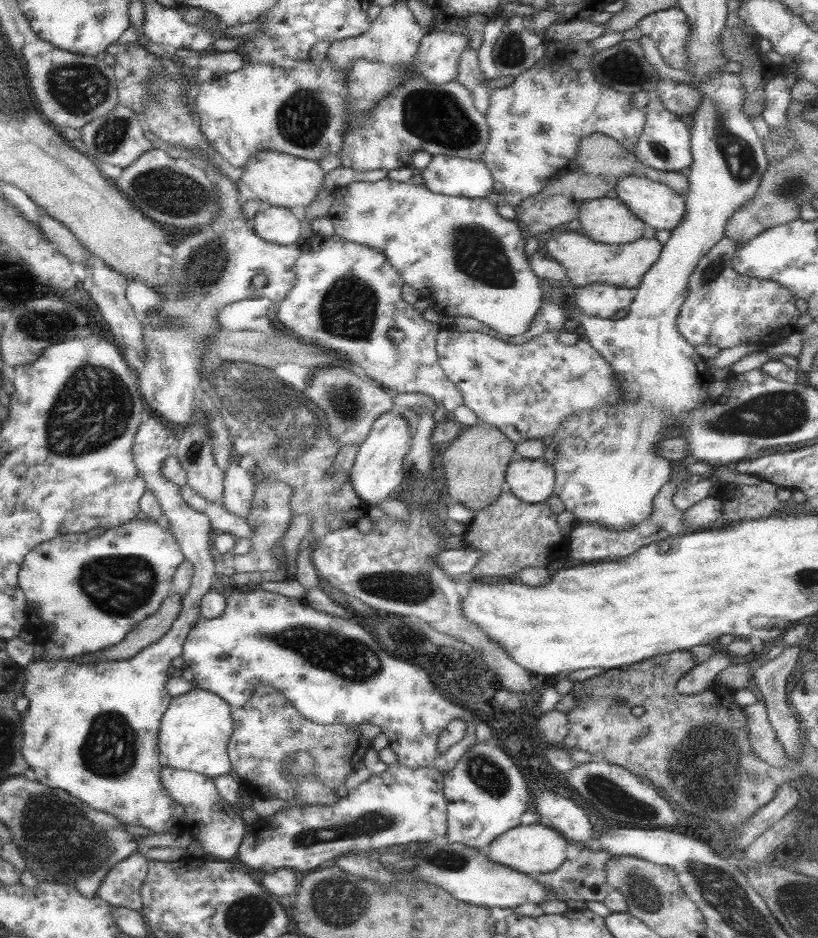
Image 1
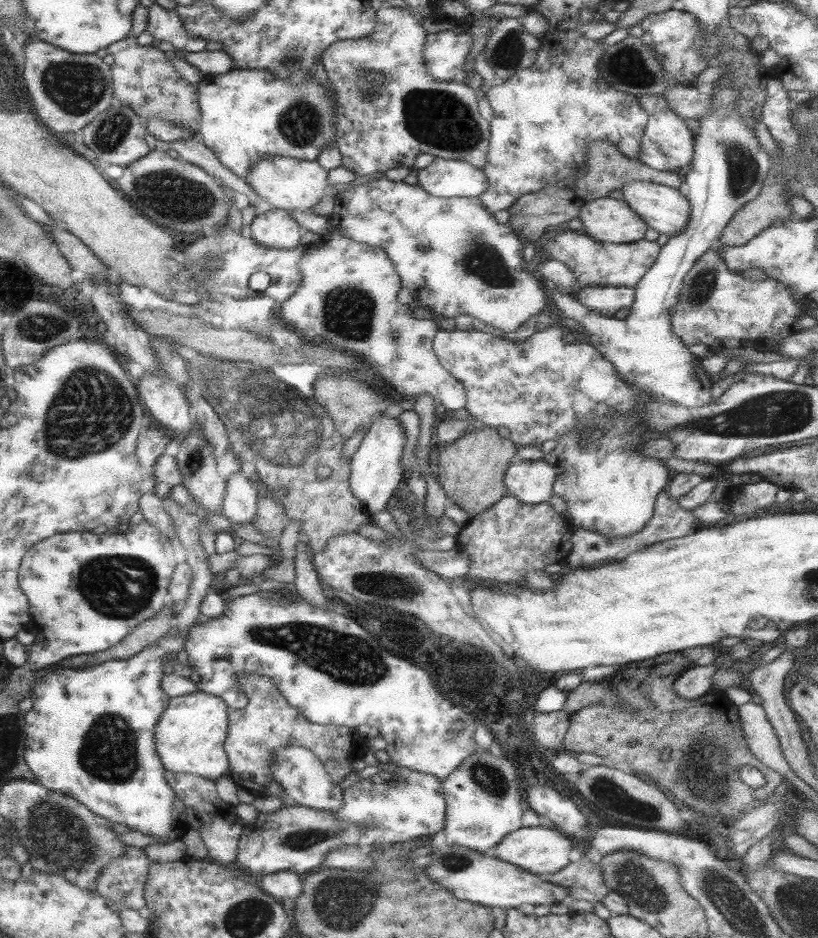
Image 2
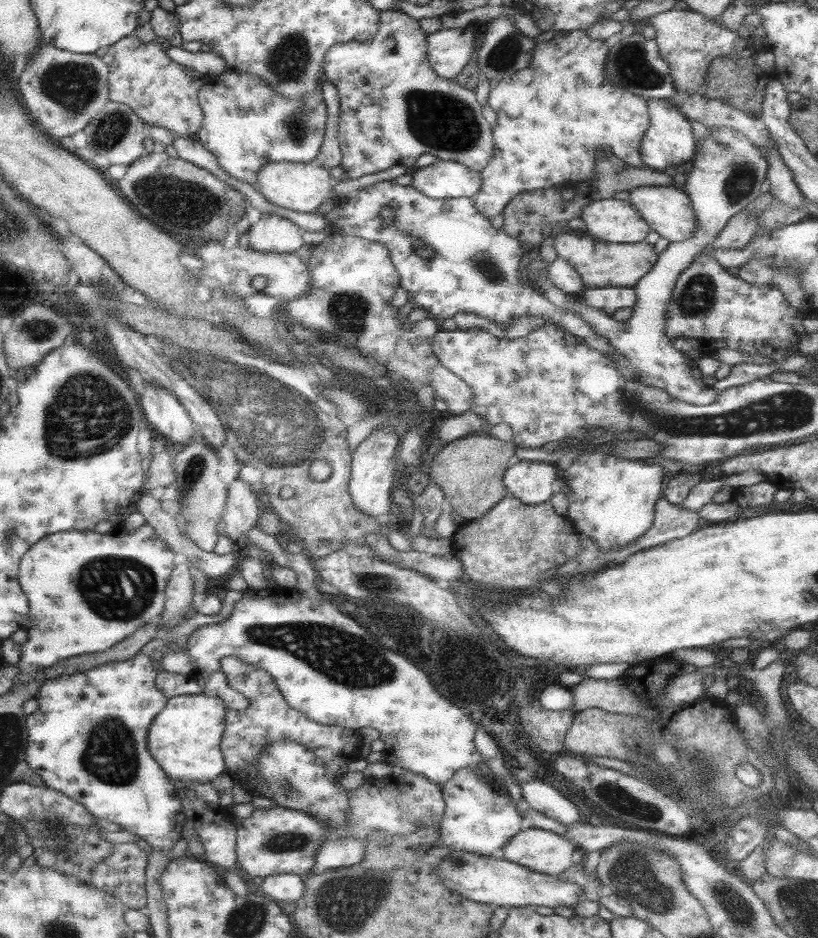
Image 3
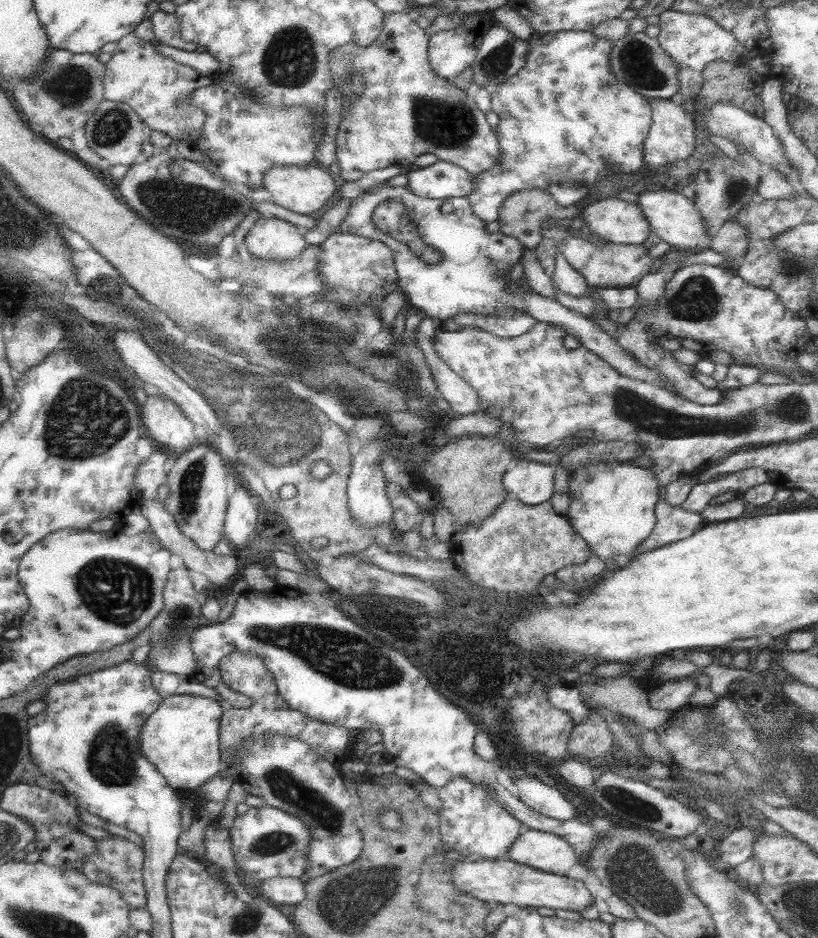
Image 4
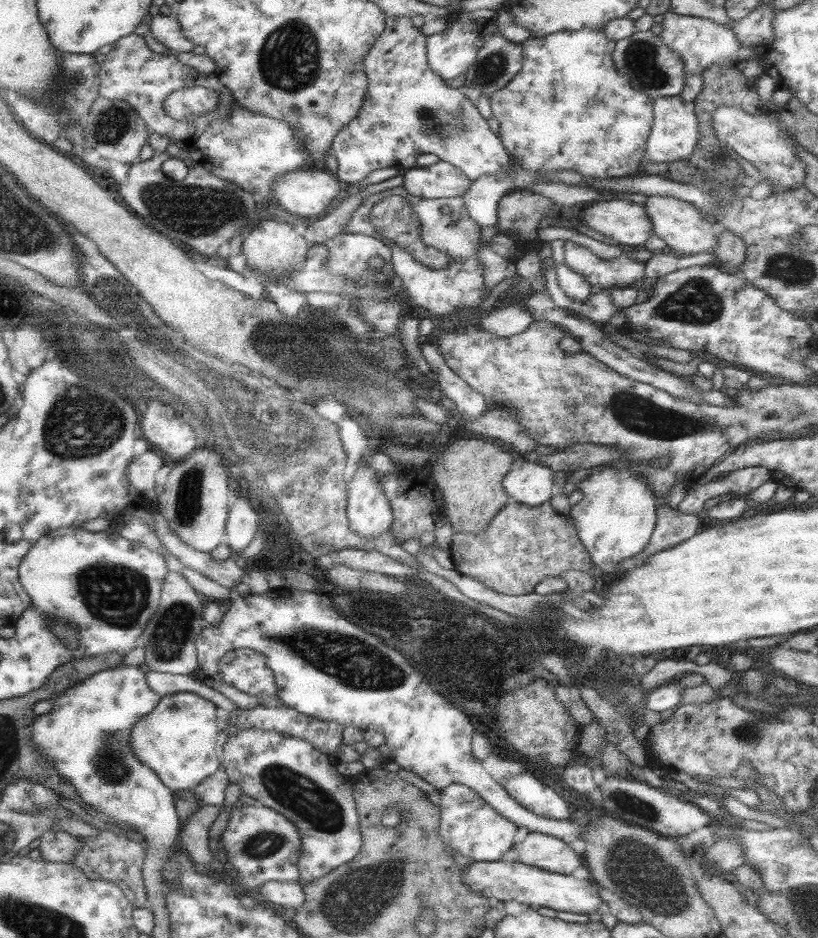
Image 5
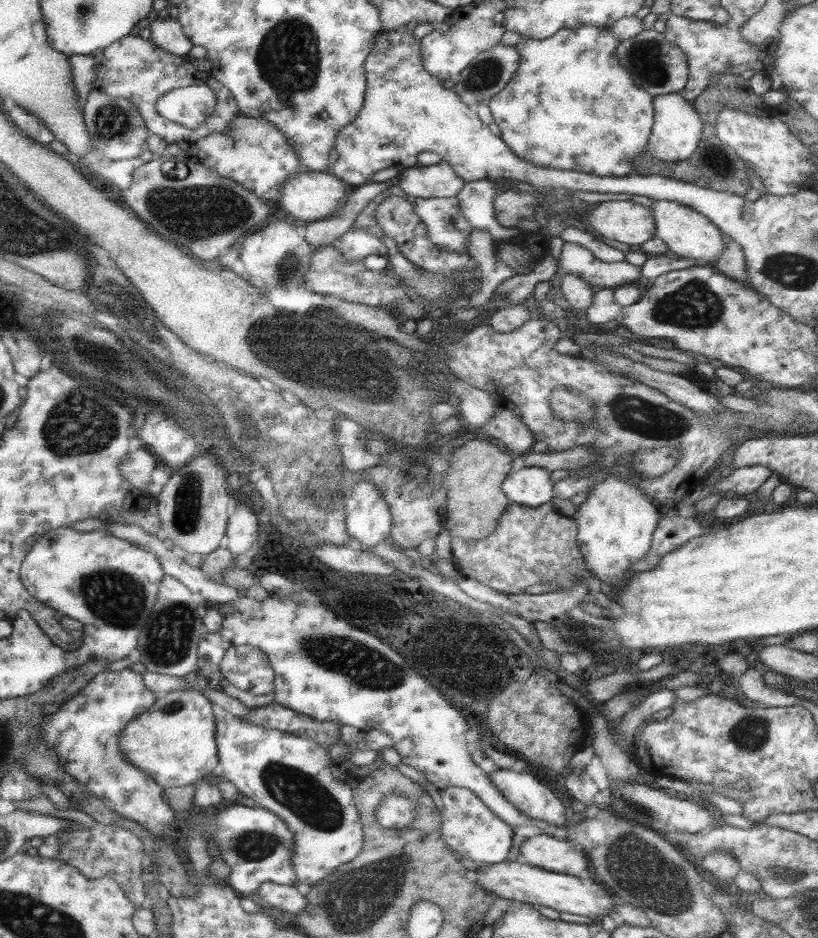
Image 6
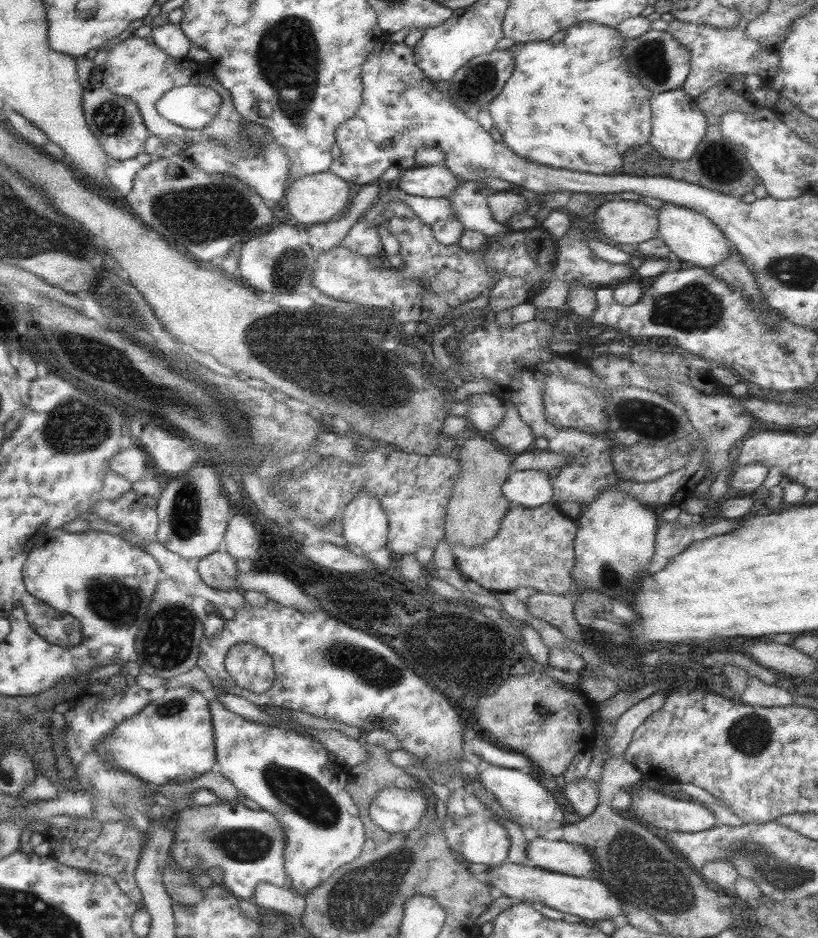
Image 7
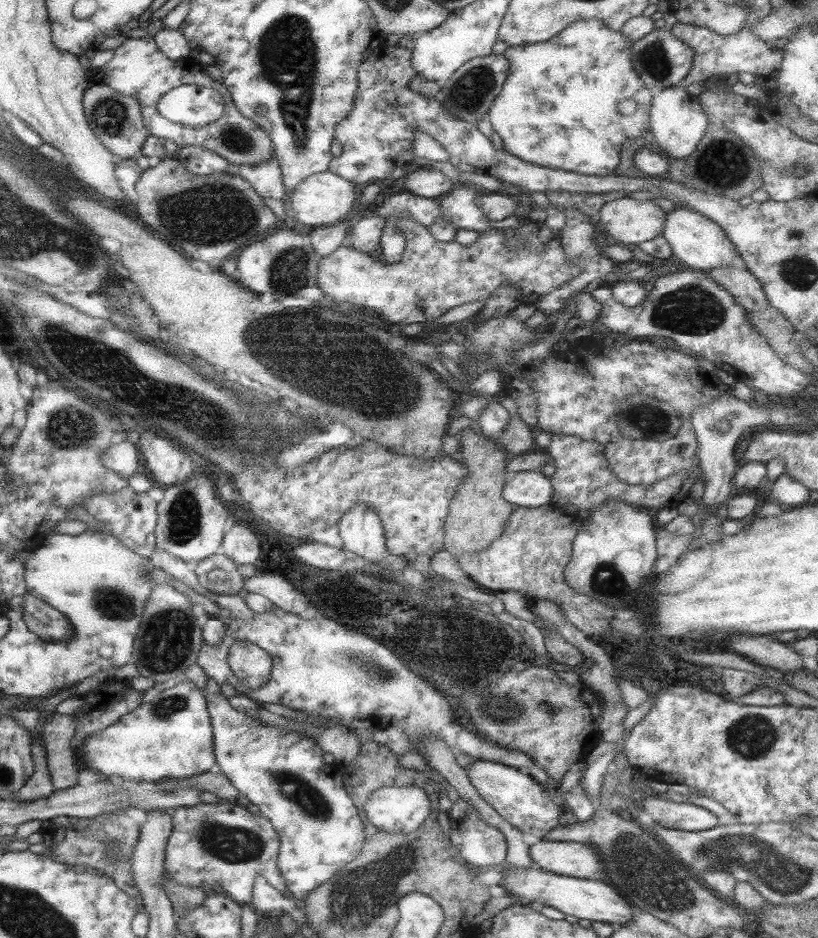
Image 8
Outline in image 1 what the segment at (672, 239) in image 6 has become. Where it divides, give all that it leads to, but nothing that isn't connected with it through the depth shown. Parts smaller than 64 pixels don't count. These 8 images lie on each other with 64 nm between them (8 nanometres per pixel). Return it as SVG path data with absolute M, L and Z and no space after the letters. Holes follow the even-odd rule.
M625 175L617 178L613 192L633 216L655 230L671 230L684 213L683 198L665 183Z

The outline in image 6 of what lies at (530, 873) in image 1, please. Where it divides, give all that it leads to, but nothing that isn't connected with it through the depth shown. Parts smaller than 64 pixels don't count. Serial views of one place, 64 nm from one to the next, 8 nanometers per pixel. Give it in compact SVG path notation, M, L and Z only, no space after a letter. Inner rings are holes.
M537 834L519 844L521 862L556 874L577 877L582 870L589 870L586 856L577 852L565 840L554 840Z

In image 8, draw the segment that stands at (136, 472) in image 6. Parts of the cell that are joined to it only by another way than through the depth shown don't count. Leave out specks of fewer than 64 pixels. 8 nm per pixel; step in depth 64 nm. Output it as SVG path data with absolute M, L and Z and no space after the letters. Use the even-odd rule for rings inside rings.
M131 442L113 443L99 456L99 464L121 478L131 478L136 472L141 472L138 450Z

